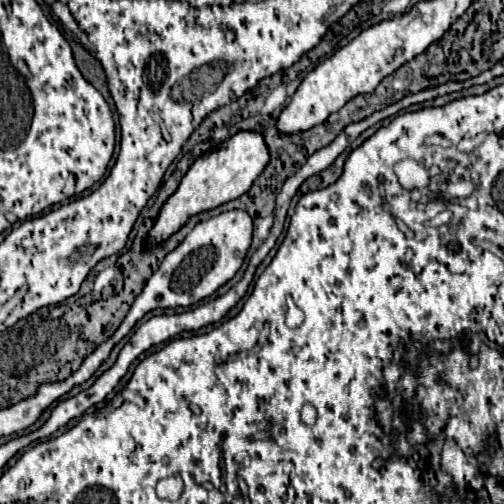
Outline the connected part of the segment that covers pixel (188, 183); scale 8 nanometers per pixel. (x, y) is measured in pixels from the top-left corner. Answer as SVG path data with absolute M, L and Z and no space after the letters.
M238 130L232 138L228 138L222 146L214 148L212 152L202 154L186 172L182 178L178 190L166 200L166 204L160 210L160 216L148 236L148 244L158 244L166 240L170 234L174 234L188 216L194 216L196 212L212 210L220 204L226 204L230 200L236 200L238 196L246 194L252 186L252 182L262 174L266 164L270 162L270 152L264 142L262 132L256 130Z

